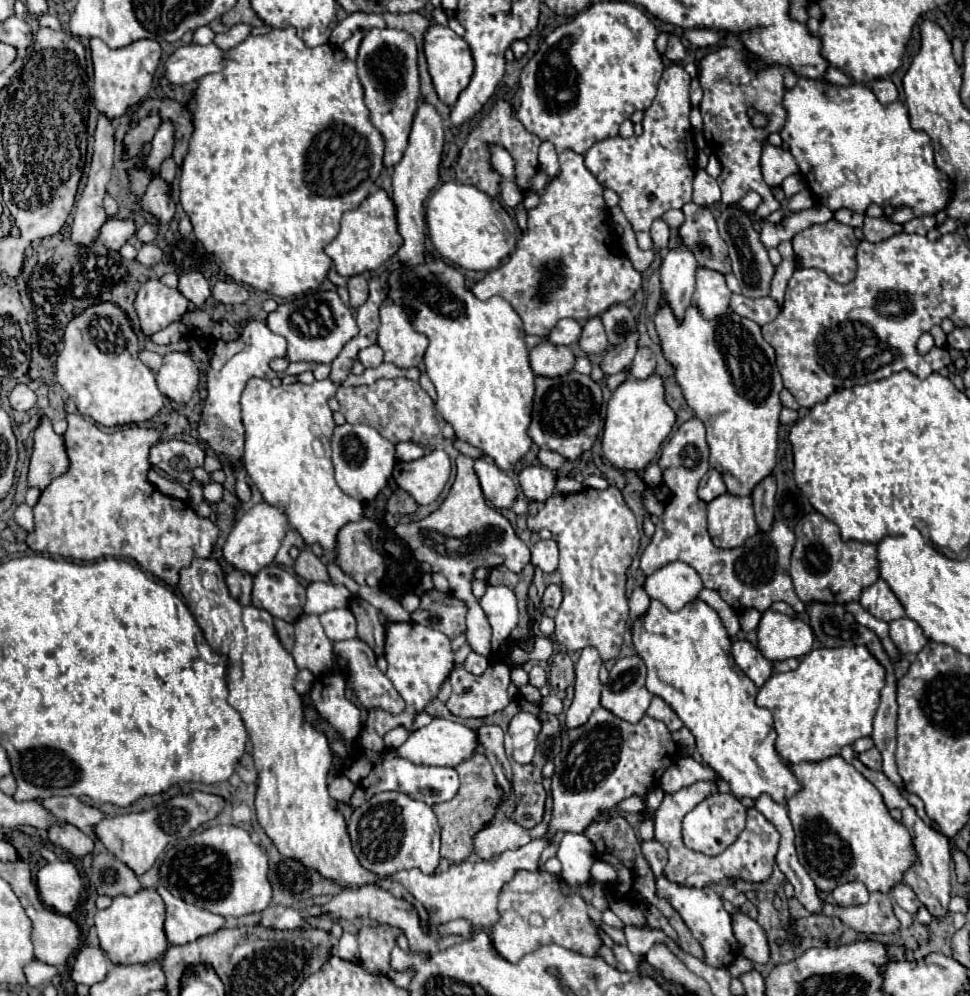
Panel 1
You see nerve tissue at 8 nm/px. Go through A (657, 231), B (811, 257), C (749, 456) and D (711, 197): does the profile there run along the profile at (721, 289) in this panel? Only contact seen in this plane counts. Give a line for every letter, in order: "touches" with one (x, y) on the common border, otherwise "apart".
A: apart
B: apart
C: touches (707, 318)
D: apart

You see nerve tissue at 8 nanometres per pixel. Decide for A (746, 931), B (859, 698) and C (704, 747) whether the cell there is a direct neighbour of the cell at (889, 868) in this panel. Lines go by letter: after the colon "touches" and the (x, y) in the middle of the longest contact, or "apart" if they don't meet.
A: apart
B: touches (814, 762)
C: touches (796, 780)

